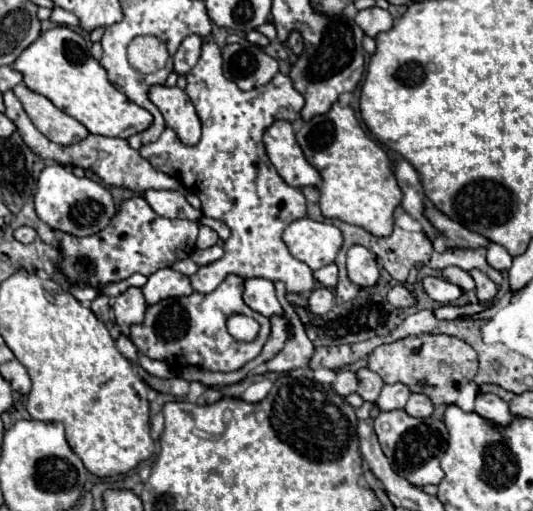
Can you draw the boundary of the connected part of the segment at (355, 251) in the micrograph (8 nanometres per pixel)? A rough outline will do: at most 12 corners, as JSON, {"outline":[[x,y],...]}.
{"outline":[[361,245],[347,253],[349,281],[361,289],[375,287],[375,255]]}

